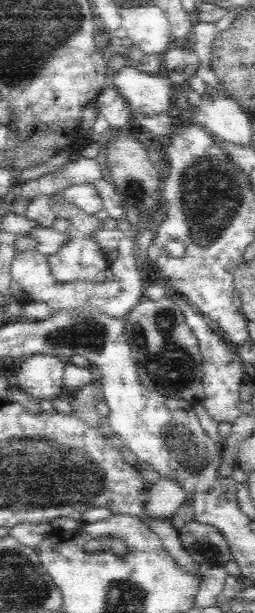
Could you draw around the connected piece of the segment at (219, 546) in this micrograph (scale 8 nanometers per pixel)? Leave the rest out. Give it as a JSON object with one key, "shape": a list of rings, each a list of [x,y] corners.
{"shape":[[[194,519],[179,529],[179,538],[184,551],[199,567],[224,567],[232,560],[228,544],[215,527]]]}

